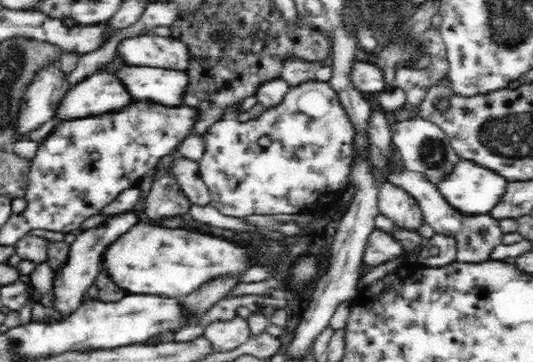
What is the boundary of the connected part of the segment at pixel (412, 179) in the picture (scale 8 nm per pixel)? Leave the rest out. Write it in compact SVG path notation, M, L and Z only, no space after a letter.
M389 159L384 178L413 195L421 208L423 218L435 228L436 232L445 232L455 236L458 262L480 262L490 259L489 255L493 247L500 244L502 229L497 218L491 216L490 213L467 214L451 206L451 203L443 196L443 192L439 190L439 186L431 183L431 180L428 180L423 173L408 169L399 159Z

